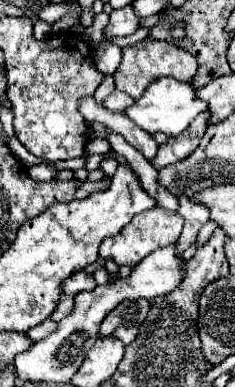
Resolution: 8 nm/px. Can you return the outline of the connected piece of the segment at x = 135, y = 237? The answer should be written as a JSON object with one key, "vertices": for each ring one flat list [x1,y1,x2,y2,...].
{"vertices":[[155,206,151,210,145,210,143,214,137,214,119,234,103,240,103,244,99,246,99,258,101,260,111,258,117,266,135,266,135,262,141,262,153,250,175,244,181,234,181,228,183,228,183,220,179,220,175,212,167,212]]}

